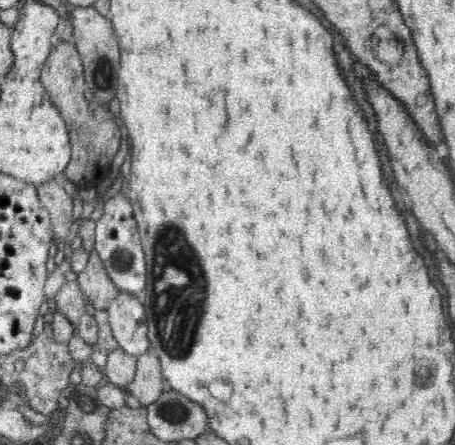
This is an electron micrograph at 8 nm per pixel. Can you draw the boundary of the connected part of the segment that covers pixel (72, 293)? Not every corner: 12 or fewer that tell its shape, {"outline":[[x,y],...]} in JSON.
{"outline":[[68,278],[55,295],[57,311],[72,326],[85,314],[87,299],[77,279]]}

